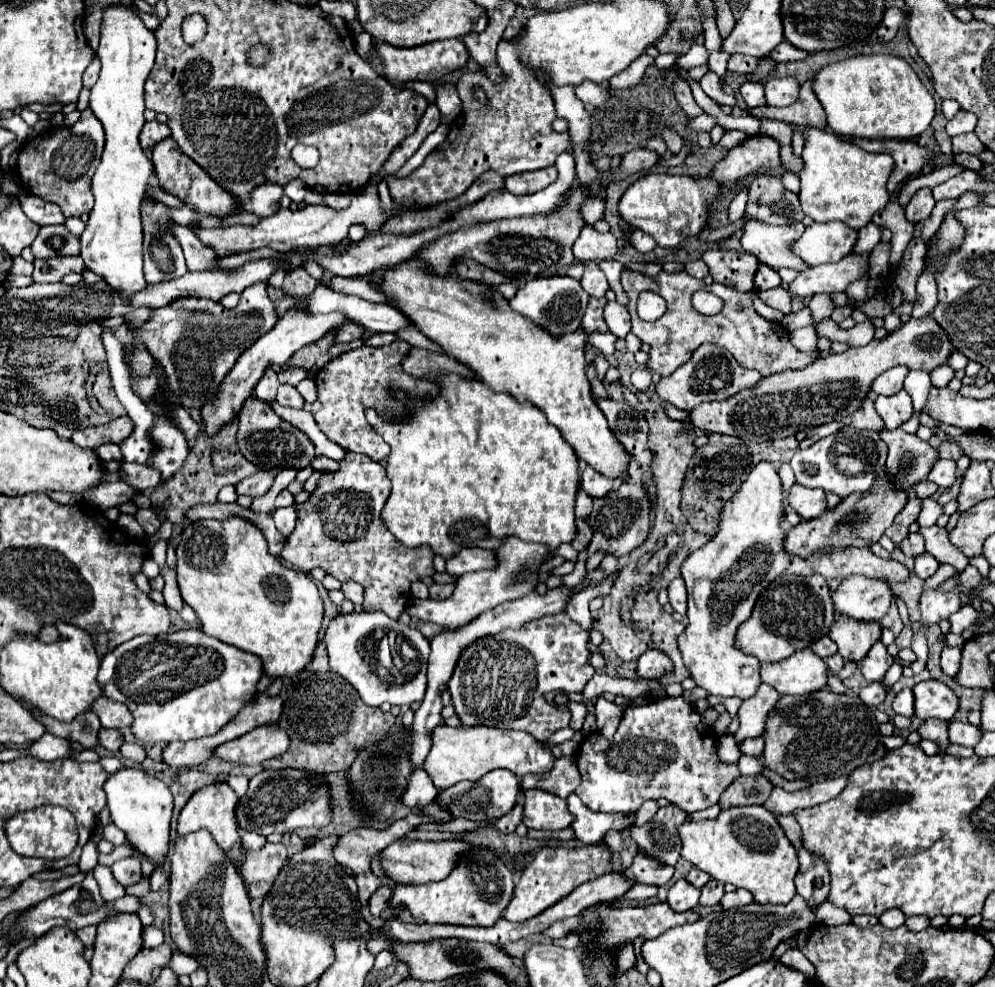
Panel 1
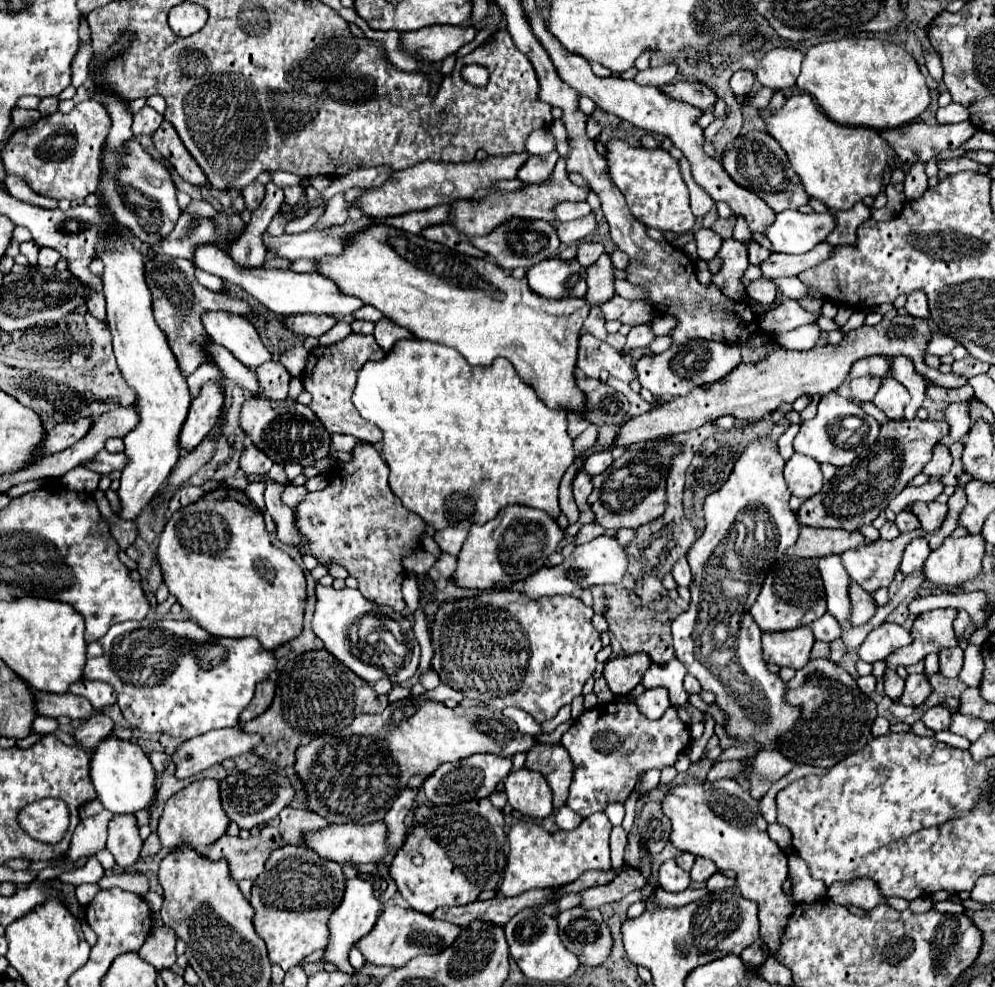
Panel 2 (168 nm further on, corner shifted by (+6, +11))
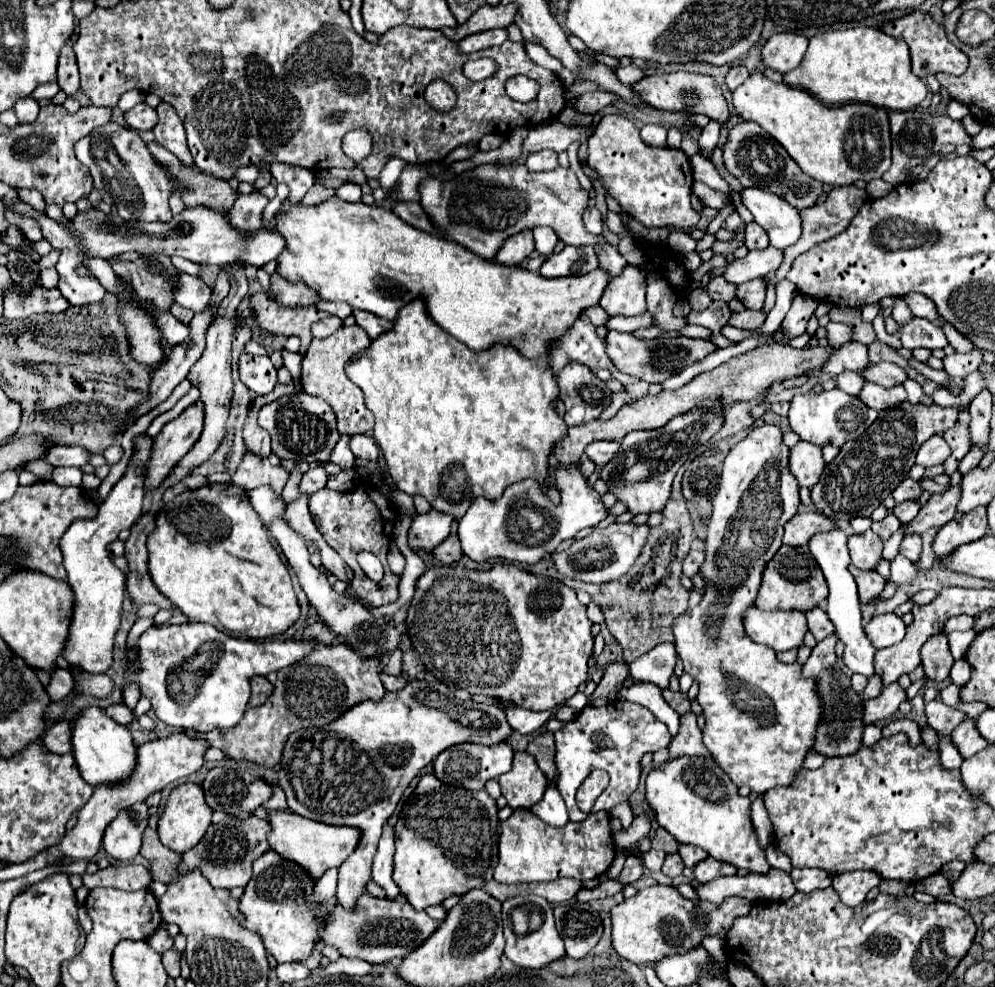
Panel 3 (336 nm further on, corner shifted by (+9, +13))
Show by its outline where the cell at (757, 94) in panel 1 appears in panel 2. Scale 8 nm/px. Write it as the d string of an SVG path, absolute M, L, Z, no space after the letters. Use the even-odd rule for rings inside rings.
M739 70L731 76L731 90L735 96L747 96L753 90L755 76L751 70Z

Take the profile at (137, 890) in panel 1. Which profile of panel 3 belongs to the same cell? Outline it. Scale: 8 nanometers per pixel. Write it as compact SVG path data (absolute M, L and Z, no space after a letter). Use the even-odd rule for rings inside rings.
M158 814L150 816L148 826L144 830L140 854L152 864L152 868L150 868L152 880L172 884L172 880L178 880L178 876L180 876L180 854L168 850L164 844L160 844L158 834L156 834L158 818L160 818Z

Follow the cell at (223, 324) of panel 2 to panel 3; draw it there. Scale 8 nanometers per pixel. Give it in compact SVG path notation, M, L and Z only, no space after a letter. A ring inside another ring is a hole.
M184 272L178 274L178 280L174 284L174 300L180 306L190 308L194 312L202 312L210 304L210 294L212 290L204 284L202 278Z

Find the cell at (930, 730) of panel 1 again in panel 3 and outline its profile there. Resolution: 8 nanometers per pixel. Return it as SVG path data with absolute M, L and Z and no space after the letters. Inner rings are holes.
M932 700L926 704L926 716L928 716L928 726L934 728L938 734L942 736L950 736L950 732L962 722L966 720L966 714L946 706L942 700Z

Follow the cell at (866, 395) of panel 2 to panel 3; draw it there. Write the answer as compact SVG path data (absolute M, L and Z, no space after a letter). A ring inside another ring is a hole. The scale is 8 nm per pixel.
M878 362L878 364L870 364L866 370L864 370L864 378L866 380L872 380L880 386L886 386L886 388L892 388L892 386L898 386L902 384L908 374L906 370L902 370L900 366L896 364L890 364L890 362Z

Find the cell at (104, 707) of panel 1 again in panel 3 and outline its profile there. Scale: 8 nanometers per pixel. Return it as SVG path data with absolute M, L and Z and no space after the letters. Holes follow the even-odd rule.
M56 668L54 676L50 678L50 684L48 684L48 694L50 694L52 700L58 702L58 700L64 700L64 696L70 694L72 686L74 686L74 680L72 680L70 672L62 670L62 668Z

